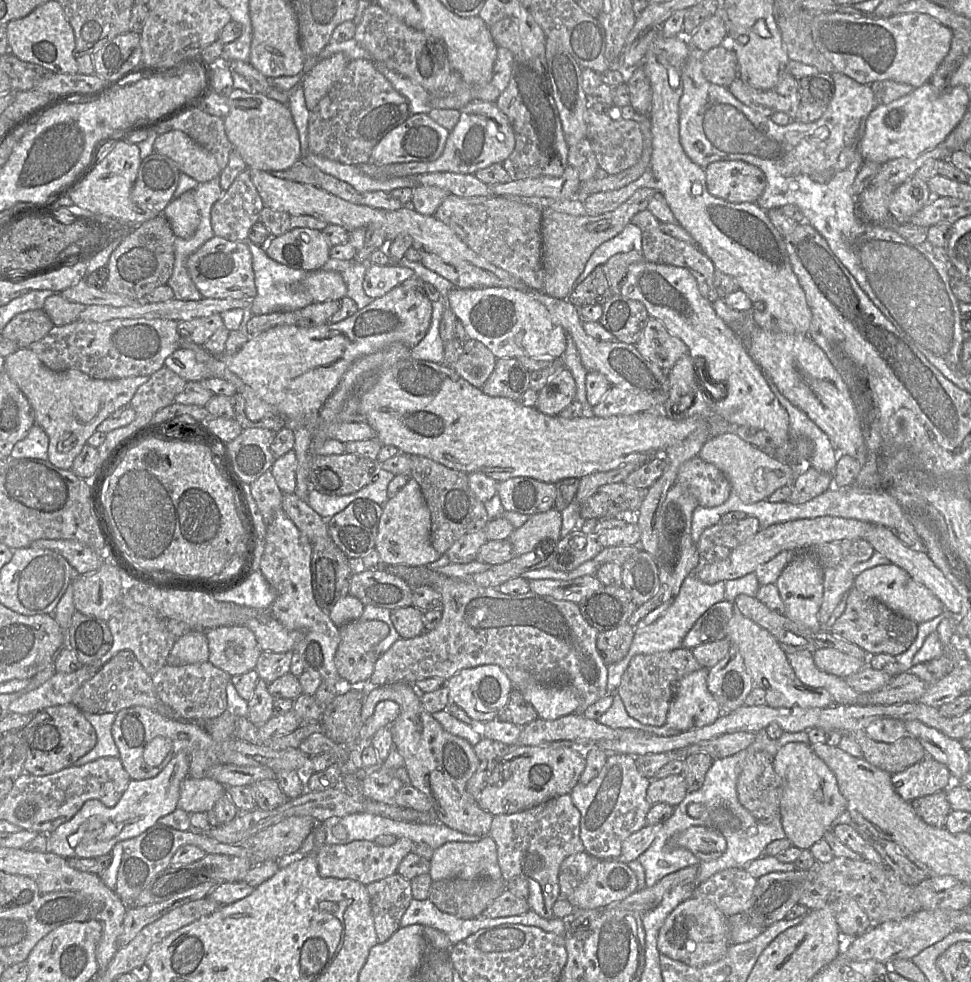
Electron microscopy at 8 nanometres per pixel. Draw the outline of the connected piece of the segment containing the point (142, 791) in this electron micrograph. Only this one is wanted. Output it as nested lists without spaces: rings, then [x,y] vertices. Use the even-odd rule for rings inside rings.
[[[180,751],[155,777],[144,780],[131,779],[115,806],[106,807],[96,799],[86,801],[69,821],[47,834],[46,851],[65,859],[91,858],[111,853],[117,843],[139,836],[154,826],[161,817],[177,808],[180,786],[190,777],[189,768],[188,753]]]

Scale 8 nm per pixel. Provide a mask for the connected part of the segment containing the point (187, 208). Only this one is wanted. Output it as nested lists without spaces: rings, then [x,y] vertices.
[[[171,201],[162,214],[166,217],[176,237],[188,239],[194,235],[200,223],[199,209],[194,201]]]

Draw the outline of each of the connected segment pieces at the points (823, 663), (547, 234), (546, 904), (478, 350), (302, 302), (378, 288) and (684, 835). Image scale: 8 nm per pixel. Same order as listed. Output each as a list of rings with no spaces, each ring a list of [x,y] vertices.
[[[832,647],[819,648],[812,655],[820,670],[843,679],[867,665],[867,660],[849,656]]]
[[[640,188],[617,209],[597,216],[572,216],[558,212],[552,208],[542,211],[543,235],[543,292],[553,298],[567,299],[575,287],[594,251],[604,242],[614,238],[631,222],[633,216],[648,209],[648,205],[656,194],[653,188]]]
[[[570,793],[549,799],[527,810],[493,816],[489,830],[497,846],[498,863],[504,881],[515,876],[523,877],[529,886],[530,909],[540,917],[555,917],[553,904],[560,898],[558,874],[563,860],[585,851],[580,839],[579,809],[573,804]]]
[[[468,339],[463,346],[462,355],[449,367],[470,384],[482,389],[495,368],[497,358],[476,339]]]
[[[249,239],[245,241],[252,255],[252,266],[257,288],[257,295],[251,302],[252,316],[270,314],[276,311],[295,311],[314,302],[308,294],[294,290],[294,286],[307,276],[308,271],[278,263],[267,255],[263,247],[252,243]]]
[[[368,262],[363,289],[369,297],[376,299],[413,275],[413,270],[405,266],[394,263],[382,266]]]
[[[691,826],[674,835],[669,844],[689,850],[700,862],[715,860],[726,850],[726,840],[722,833],[711,826]]]

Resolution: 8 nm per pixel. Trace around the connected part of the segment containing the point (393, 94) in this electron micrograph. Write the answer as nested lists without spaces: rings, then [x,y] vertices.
[[[351,60],[340,79],[310,112],[308,150],[347,165],[367,164],[379,141],[410,115],[408,100],[394,89],[372,60]]]

